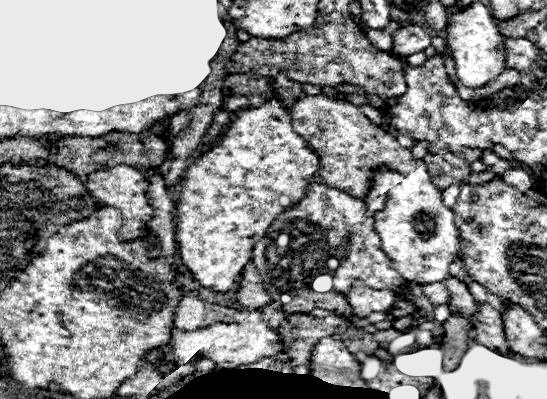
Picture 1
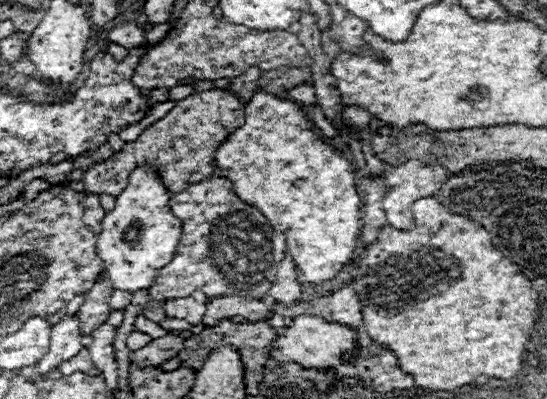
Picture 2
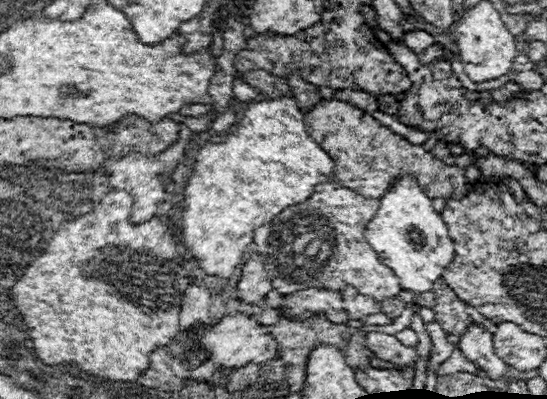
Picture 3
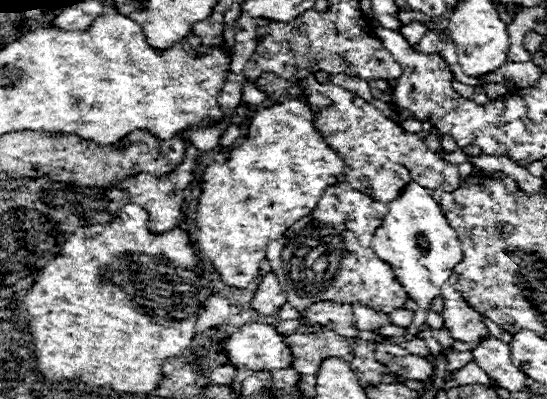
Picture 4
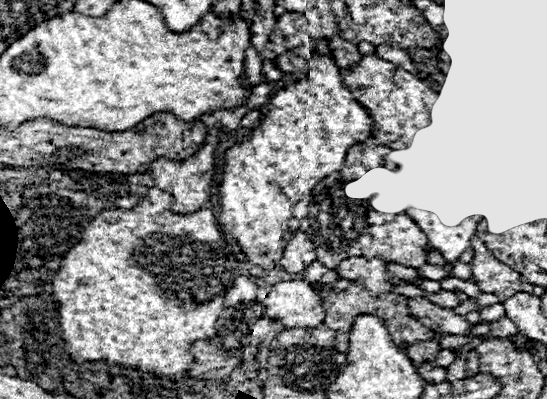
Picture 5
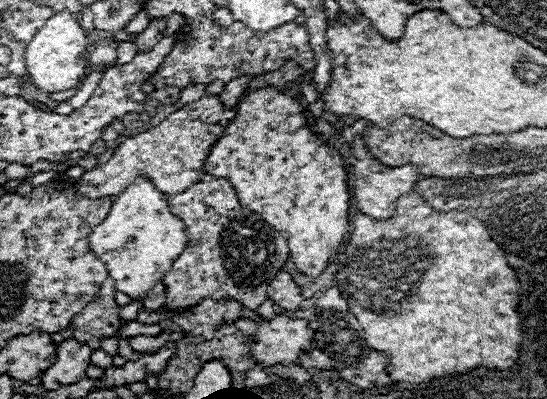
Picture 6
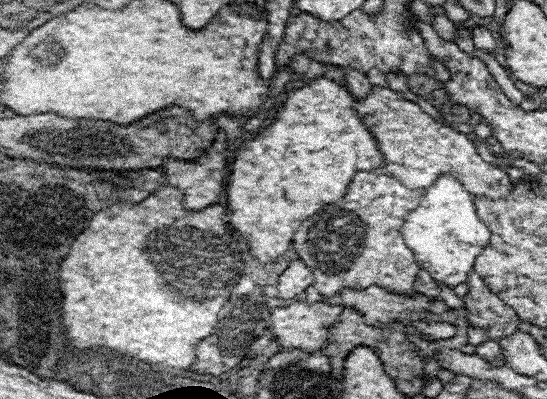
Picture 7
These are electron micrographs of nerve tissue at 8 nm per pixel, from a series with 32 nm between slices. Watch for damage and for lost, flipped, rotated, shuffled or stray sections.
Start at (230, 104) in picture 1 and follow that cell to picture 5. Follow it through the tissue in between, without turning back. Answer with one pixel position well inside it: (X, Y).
(272, 73)

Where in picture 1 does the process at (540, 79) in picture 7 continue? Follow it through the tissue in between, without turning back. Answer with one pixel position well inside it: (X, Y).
(476, 45)

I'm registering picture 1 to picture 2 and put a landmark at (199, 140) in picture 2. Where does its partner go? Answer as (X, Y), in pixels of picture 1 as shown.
(337, 147)

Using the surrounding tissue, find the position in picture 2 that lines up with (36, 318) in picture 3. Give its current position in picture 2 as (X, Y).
(514, 324)

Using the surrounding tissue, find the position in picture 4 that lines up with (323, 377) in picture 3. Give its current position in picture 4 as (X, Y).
(330, 388)

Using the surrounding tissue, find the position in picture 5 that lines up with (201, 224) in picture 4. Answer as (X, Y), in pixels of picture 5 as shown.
(223, 205)

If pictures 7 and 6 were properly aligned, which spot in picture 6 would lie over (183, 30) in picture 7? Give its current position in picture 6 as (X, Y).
(400, 41)

